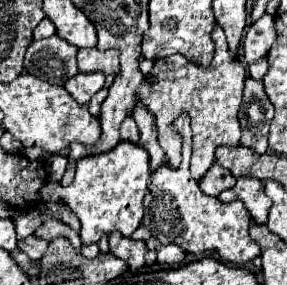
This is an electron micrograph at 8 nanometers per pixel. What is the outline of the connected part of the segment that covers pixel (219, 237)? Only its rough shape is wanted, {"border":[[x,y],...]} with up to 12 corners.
{"border":[[189,115],[177,169],[151,175],[143,225],[187,253],[223,261],[259,255],[241,201],[205,195],[189,173]]}

